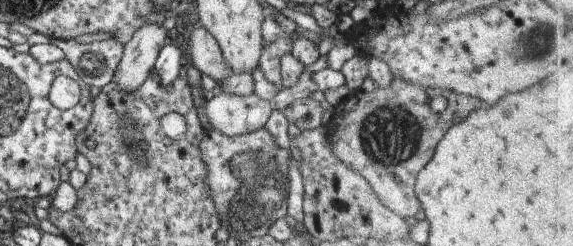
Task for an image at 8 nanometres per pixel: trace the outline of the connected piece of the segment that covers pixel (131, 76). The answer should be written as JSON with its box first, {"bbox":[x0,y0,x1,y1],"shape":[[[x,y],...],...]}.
{"bbox":[113,23,174,91],"shape":[[[147,23],[133,32],[129,41],[122,47],[122,54],[116,67],[113,81],[124,91],[136,90],[145,81],[147,74],[152,73],[155,58],[165,42],[174,35],[167,32],[157,23]]]}

